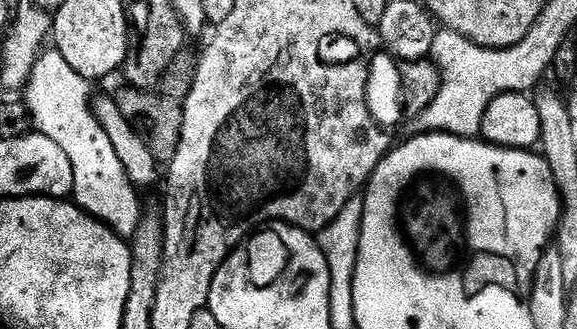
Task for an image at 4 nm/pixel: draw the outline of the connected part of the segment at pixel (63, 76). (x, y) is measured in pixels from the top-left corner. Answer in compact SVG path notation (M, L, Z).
M57 51L43 52L34 65L31 73L29 84L24 89L24 102L30 109L33 128L42 133L48 139L52 139L68 155L72 163L74 172L74 191L73 200L79 209L87 212L92 217L98 218L103 225L110 226L119 237L130 239L137 229L138 220L142 216L143 206L138 201L140 196L139 190L128 179L120 159L116 159L116 151L112 143L108 143L108 135L104 128L103 122L98 122L94 118L94 113L90 110L90 89L91 82L81 77L64 59L64 55Z

